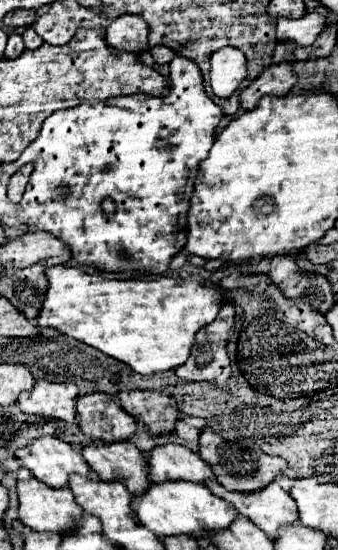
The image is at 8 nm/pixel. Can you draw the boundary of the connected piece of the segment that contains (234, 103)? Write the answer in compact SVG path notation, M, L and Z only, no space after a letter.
M234 92L234 94L232 94L230 98L226 98L226 100L222 100L222 98L214 98L214 102L216 102L218 106L222 106L224 114L236 114L238 108L240 108L240 94Z

